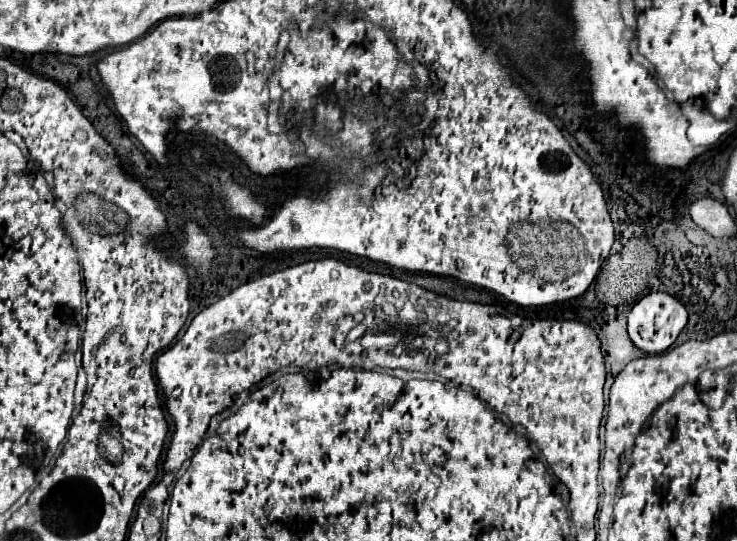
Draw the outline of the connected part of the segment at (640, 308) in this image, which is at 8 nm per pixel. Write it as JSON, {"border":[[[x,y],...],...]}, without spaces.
{"border":[[[650,292],[630,310],[628,334],[630,334],[632,342],[646,354],[660,354],[660,352],[666,352],[676,342],[676,338],[682,332],[682,328],[686,326],[686,322],[688,322],[688,312],[676,298],[672,298],[666,292]]]}

